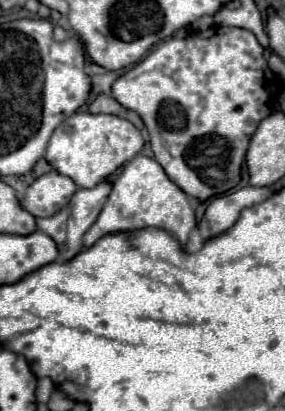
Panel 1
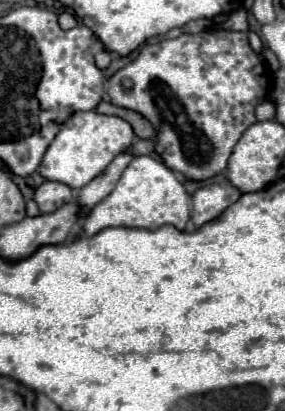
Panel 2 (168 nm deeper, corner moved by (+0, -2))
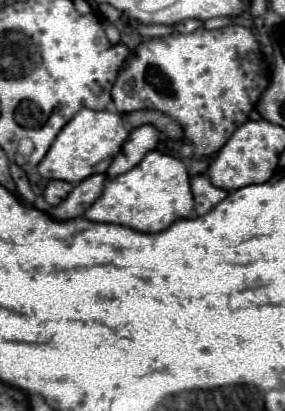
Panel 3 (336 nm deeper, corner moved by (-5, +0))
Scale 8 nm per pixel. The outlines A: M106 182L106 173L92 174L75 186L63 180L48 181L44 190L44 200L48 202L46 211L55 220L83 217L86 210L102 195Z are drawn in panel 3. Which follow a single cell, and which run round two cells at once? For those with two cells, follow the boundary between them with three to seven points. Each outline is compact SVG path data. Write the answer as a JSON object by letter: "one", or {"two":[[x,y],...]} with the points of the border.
{"A":{"two":[[74,186],[60,203],[48,207]]}}

